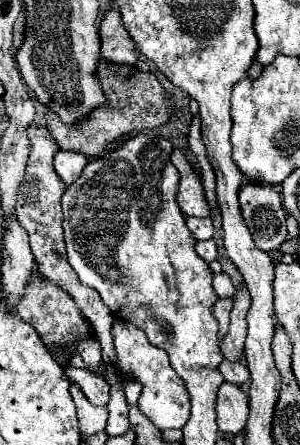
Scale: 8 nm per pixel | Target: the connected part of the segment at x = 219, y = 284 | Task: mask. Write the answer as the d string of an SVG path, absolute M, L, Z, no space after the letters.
M225 272L213 274L213 288L219 298L233 298L235 294L235 286L231 284L231 278Z

